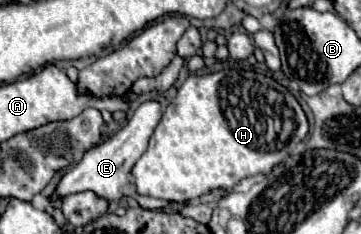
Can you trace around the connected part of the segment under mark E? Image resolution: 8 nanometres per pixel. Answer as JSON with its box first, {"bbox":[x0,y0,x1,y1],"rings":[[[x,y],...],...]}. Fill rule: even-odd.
{"bbox":[53,100,163,202],"rings":[[[157,100],[143,102],[133,112],[127,126],[123,126],[109,140],[105,140],[99,146],[95,146],[93,150],[89,150],[77,166],[71,166],[63,174],[53,198],[63,198],[65,194],[75,194],[81,190],[93,190],[95,194],[101,194],[101,198],[109,198],[109,202],[121,200],[121,188],[131,182],[131,168],[137,162],[137,158],[141,158],[141,154],[147,150],[149,138],[151,138],[155,126],[159,124],[161,116],[163,116],[163,112],[161,112],[161,104]]]}

